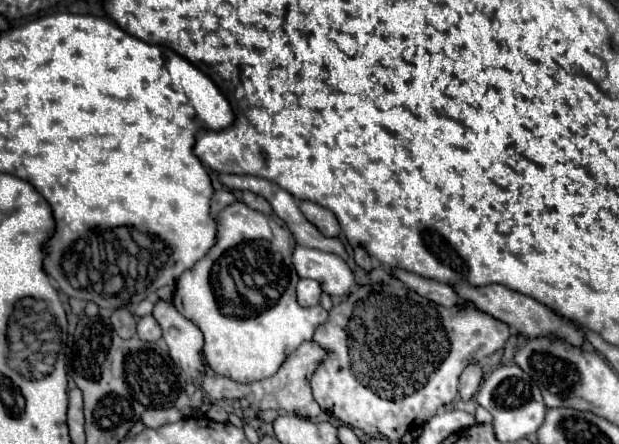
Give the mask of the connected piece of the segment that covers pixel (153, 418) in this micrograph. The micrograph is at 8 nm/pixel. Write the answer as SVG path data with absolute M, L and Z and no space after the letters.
M149 409L145 411L145 415L141 417L141 421L147 425L147 427L161 427L161 425L167 425L167 423L175 423L183 417L183 411L181 409Z

